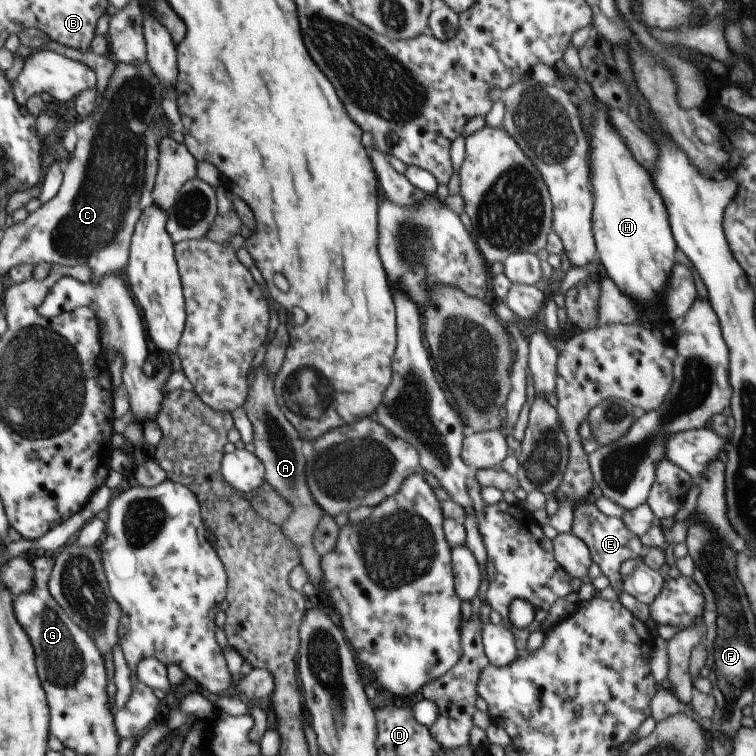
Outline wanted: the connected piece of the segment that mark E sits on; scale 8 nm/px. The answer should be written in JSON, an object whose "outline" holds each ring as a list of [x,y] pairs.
{"outline":[[[592,498],[583,499],[573,506],[574,518],[572,518],[571,533],[586,543],[592,562],[598,564],[603,574],[608,576],[610,586],[618,590],[620,594],[623,590],[620,566],[628,558],[637,559],[643,556],[644,548],[640,543],[640,538],[628,530],[622,518],[604,515],[595,505]]]}

